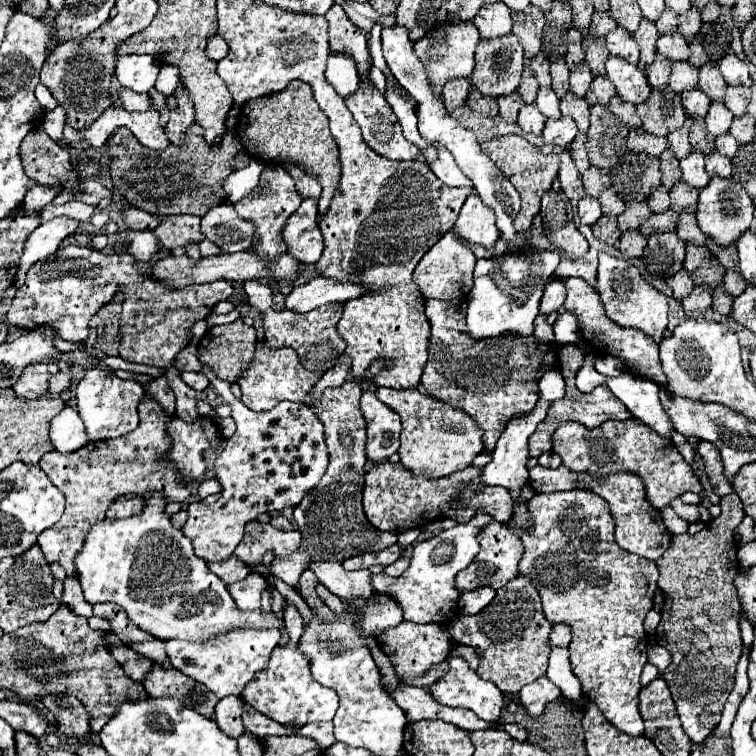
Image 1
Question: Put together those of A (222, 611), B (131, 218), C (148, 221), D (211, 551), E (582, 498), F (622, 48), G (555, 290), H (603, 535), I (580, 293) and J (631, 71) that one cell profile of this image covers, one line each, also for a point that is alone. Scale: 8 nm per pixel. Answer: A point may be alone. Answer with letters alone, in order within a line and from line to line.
A
B C
D
E H
F
G
I
J

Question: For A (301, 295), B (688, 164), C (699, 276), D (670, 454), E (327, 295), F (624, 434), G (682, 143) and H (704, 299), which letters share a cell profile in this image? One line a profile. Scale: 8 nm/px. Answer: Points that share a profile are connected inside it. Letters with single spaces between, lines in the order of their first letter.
A E
B
C
D F
G
H

